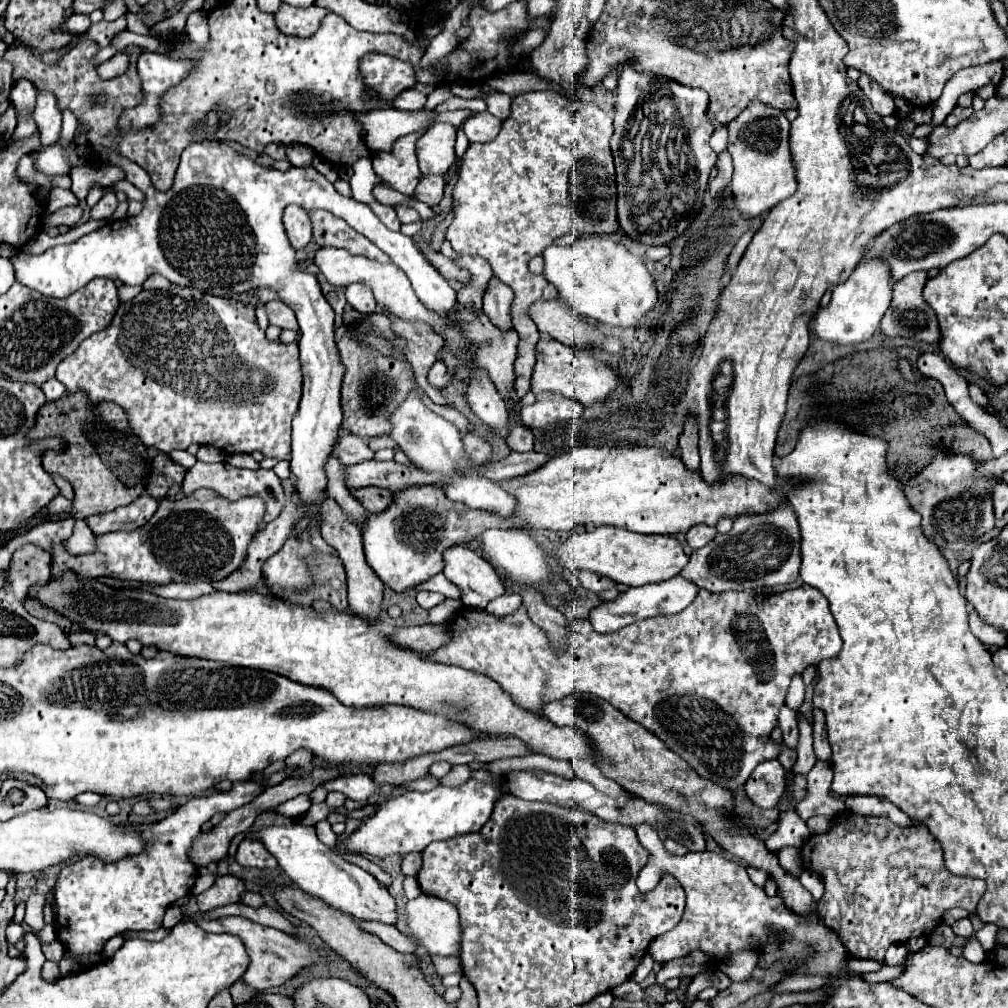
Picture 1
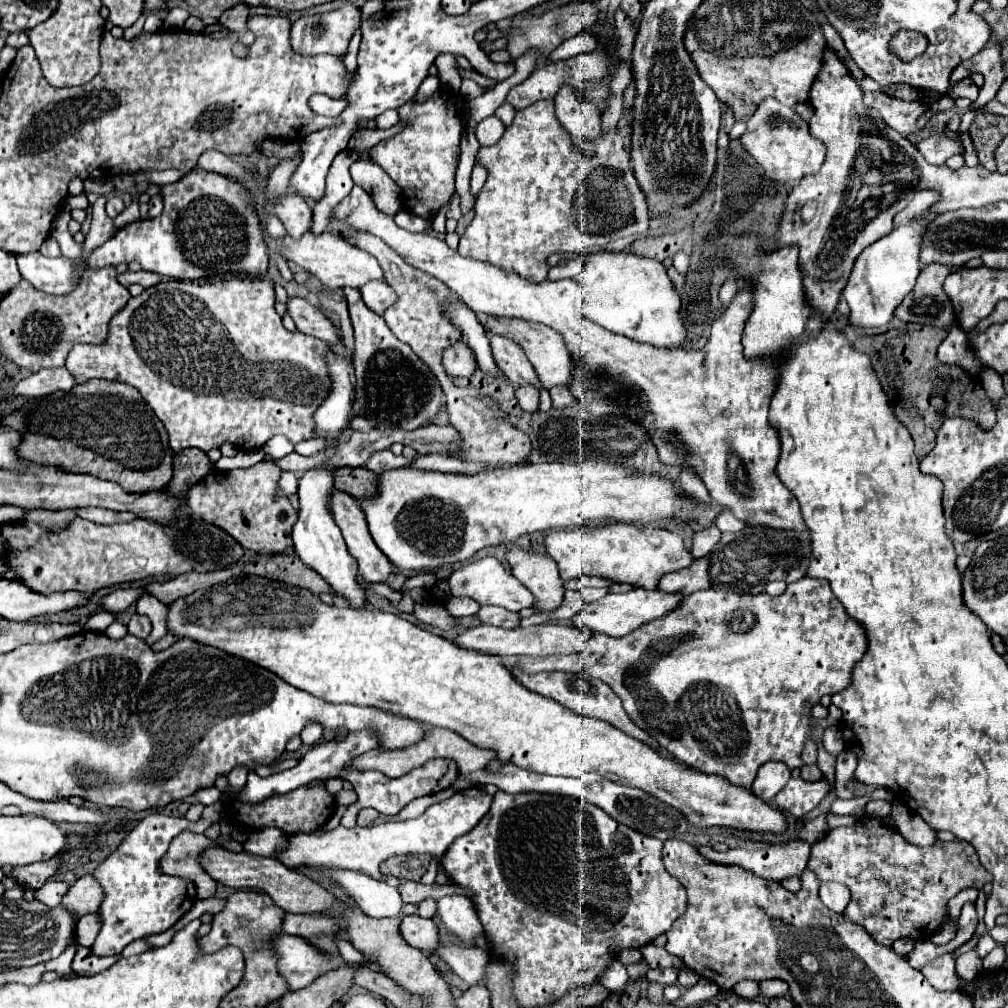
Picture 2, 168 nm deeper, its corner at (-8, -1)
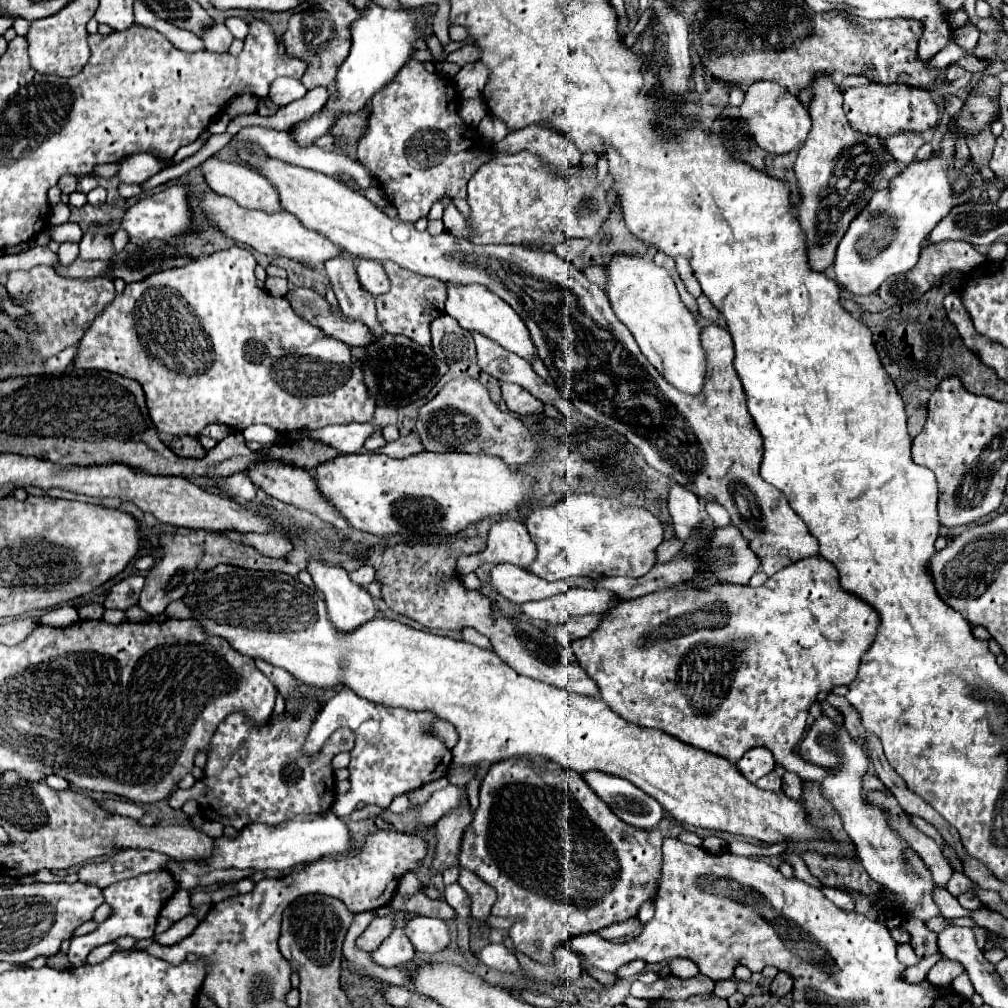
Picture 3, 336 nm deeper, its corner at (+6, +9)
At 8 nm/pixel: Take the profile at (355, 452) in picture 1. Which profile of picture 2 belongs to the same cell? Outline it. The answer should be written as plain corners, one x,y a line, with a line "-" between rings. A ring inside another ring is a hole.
386,449
386,451
378,451
378,453
374,453
370,459
368,459
368,463
366,463
366,469
370,469
370,471
374,471
376,475
380,475
380,473
384,473
384,471
390,471
390,469
396,469
396,467
408,467
410,465
410,459
408,457
404,457
404,455
394,455
390,449

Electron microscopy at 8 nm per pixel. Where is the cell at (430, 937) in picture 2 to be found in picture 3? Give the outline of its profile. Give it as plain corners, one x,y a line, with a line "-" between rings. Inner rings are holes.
422,915
412,917
406,923
404,933
412,941
414,949
422,953
438,953
446,949
446,945
450,943
450,933
446,923
434,917
422,917

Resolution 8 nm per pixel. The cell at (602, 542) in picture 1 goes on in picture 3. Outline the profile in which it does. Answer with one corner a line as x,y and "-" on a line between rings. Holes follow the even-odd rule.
568,493
556,505
536,509
526,519
526,529
538,547
538,559
534,561
532,571
546,581
568,579
574,575
582,575
590,579
616,577
616,575
622,575
622,577
646,575
656,563
656,547
664,539
664,527
660,519
656,519
650,511
622,505
614,497
594,497
584,493

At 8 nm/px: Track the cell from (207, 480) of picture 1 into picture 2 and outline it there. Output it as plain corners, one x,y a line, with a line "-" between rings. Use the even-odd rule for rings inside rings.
262,461
250,469
236,469
228,473
210,473
200,483
196,483
186,499
194,515
204,521
222,527
232,535
244,549
258,555
282,553
292,547
292,527
298,521
296,509
288,503
286,497
274,499
274,491
280,479
280,469
272,461

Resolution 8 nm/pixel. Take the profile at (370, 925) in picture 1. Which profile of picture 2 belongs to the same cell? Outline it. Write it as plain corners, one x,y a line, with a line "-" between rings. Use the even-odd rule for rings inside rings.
442,945
440,951
436,951
450,969
460,975
468,985
474,985
474,981
480,981
482,973
488,965
488,951
480,947
458,947
458,945

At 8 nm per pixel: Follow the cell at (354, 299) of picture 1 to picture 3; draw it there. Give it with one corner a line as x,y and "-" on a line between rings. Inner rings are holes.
360,259
356,265
356,273
358,273
358,281
360,285
372,295
378,297
382,293
388,293
390,289
390,281
384,275
384,269
380,267
378,261
368,261
368,259

